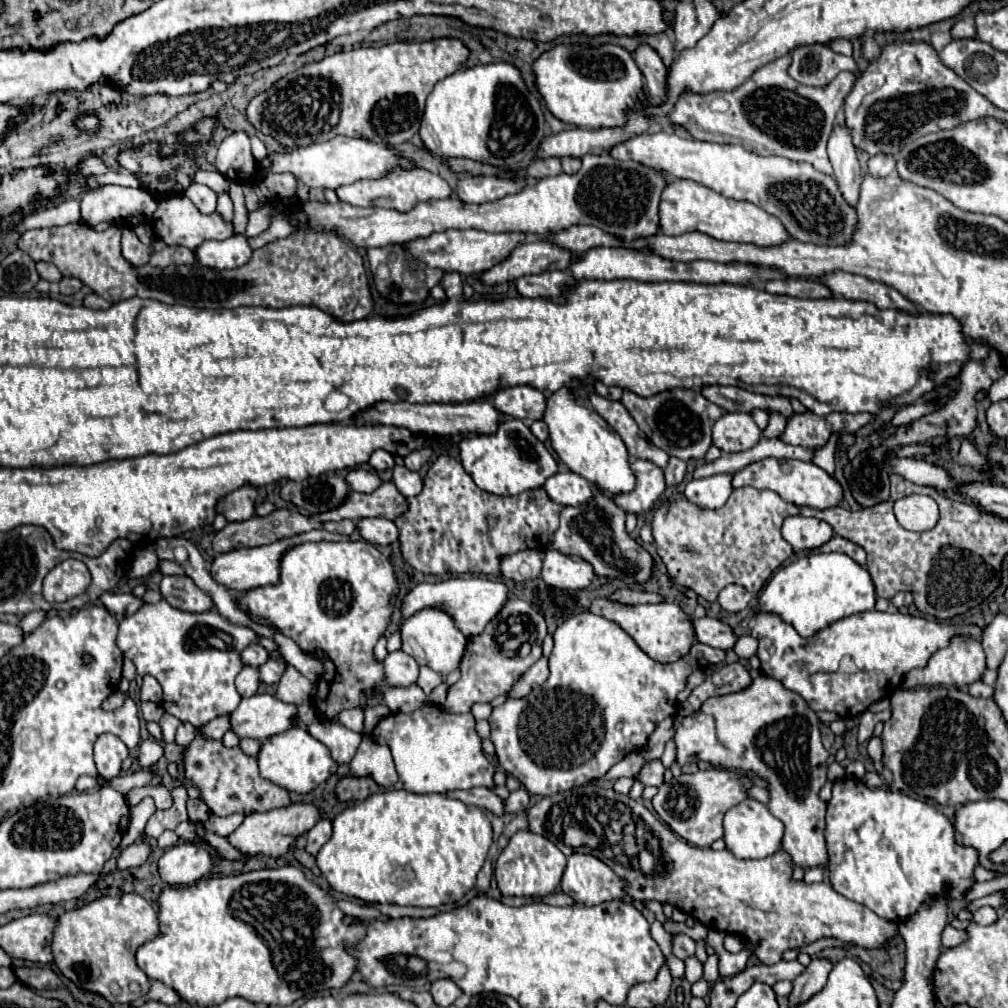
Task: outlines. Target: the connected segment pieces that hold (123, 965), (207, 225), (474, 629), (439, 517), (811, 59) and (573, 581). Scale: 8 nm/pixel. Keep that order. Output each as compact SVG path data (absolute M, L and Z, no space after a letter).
M138 894L120 898L102 896L90 904L66 910L58 916L52 936L52 956L58 972L80 990L96 992L110 1004L130 1004L148 994L150 982L136 966L134 954L140 944L158 936L158 916L150 902Z
M184 194L160 200L158 210L154 212L150 224L154 228L154 234L160 236L168 246L176 246L178 244L178 246L186 246L190 250L196 250L206 240L226 240L226 238L234 236L234 224L232 222L226 222L218 212L202 214L194 206L194 202L188 196L184 196Z
M485 576L452 578L452 580L446 580L446 582L440 582L440 584L422 582L412 592L408 592L408 596L404 598L402 614L404 614L404 618L408 618L414 612L418 612L422 608L428 608L428 606L442 608L448 614L452 614L452 618L456 620L456 626L464 632L464 636L472 638L476 634L482 634L484 626L492 618L496 618L496 614L504 608L504 602L508 600L508 594L510 594L510 590L504 582L492 582Z
M440 454L430 466L424 478L424 490L408 498L410 510L396 520L400 528L400 544L404 560L422 574L444 574L444 572L470 572L470 574L500 574L500 558L514 554L526 548L544 548L550 542L550 536L558 528L558 516L562 506L552 502L544 488L528 490L518 496L496 496L480 490L476 482L464 472L460 462L448 454Z
M814 44L800 46L792 52L792 64L788 68L788 74L804 86L824 88L828 86L828 82L836 78L836 74L844 70L848 72L858 70L854 58L836 54L826 44Z
M546 550L542 580L548 586L562 590L580 590L590 586L592 578L594 570L588 562L574 562L556 550Z

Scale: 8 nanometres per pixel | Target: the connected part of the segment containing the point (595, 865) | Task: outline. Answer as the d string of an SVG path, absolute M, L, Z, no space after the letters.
M572 854L562 876L562 890L578 904L594 906L606 900L622 900L624 882L598 858Z

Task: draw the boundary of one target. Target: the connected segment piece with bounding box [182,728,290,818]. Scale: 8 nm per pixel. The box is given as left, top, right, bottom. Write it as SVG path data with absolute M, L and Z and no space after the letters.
M198 728L196 738L182 752L182 760L184 760L186 780L190 780L200 790L202 802L216 816L226 818L234 812L248 816L254 812L270 812L274 808L282 808L282 806L290 804L290 796L288 796L286 788L282 788L270 780L264 780L260 776L256 756L244 754L240 746L226 748L222 744L222 740L204 738L202 728Z

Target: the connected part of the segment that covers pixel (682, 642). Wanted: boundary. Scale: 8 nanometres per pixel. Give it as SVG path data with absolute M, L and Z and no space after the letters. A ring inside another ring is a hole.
M596 598L592 600L590 612L596 616L604 616L618 626L622 626L636 644L656 662L676 662L696 642L692 634L692 618L674 602L658 602L658 604L640 604L640 606L626 606L620 602L614 602L610 598ZM674 620L674 622L672 622Z

